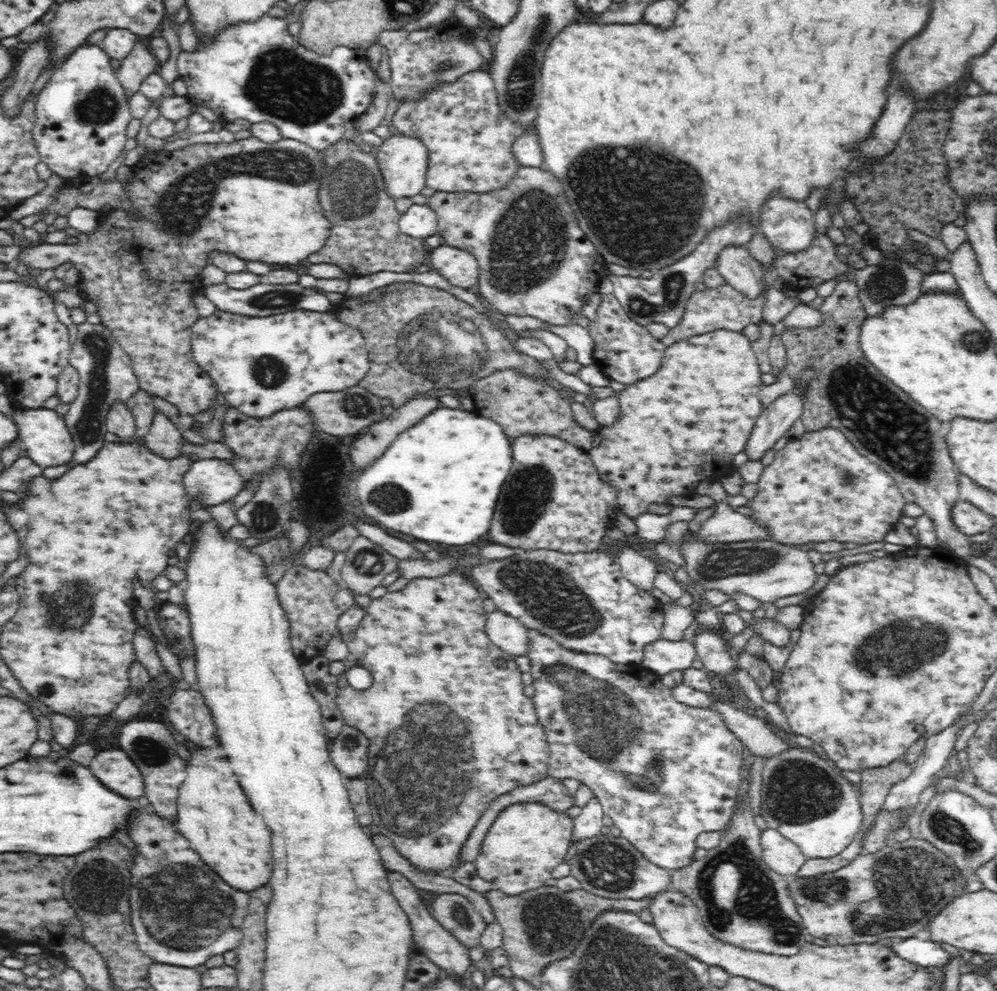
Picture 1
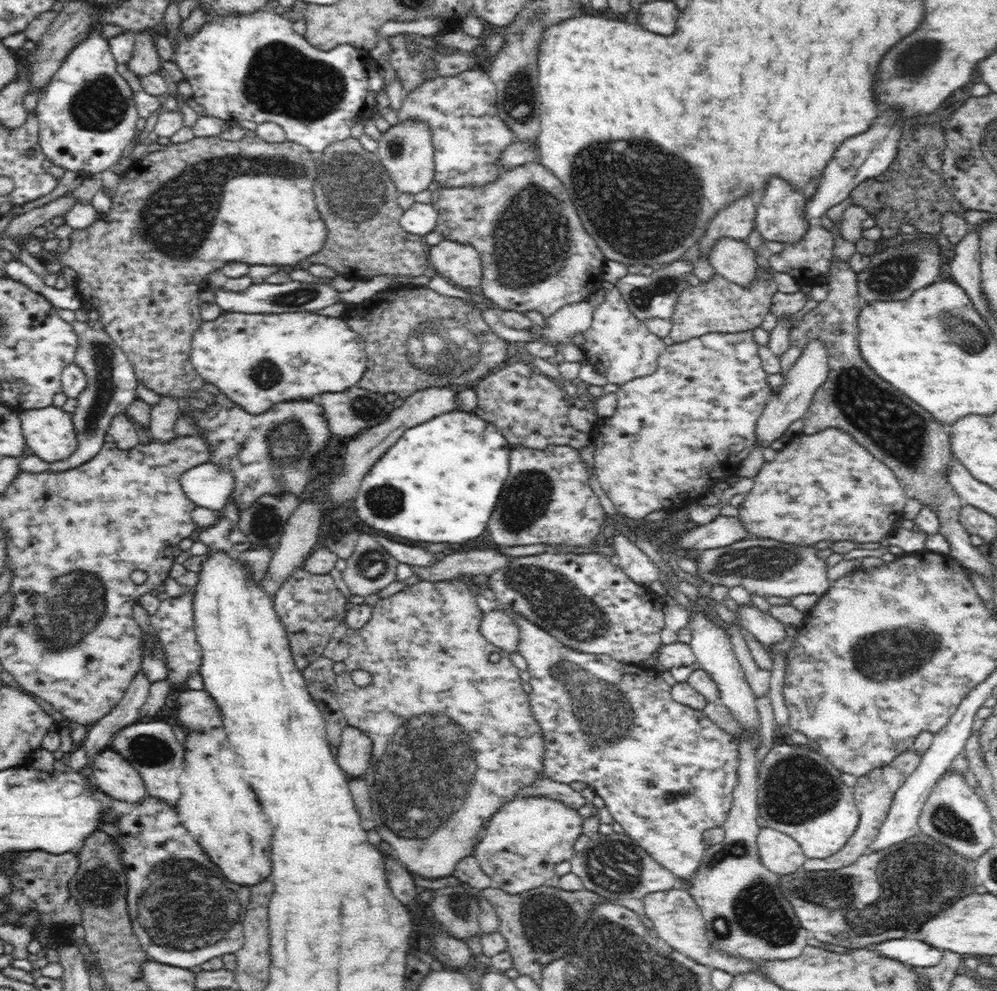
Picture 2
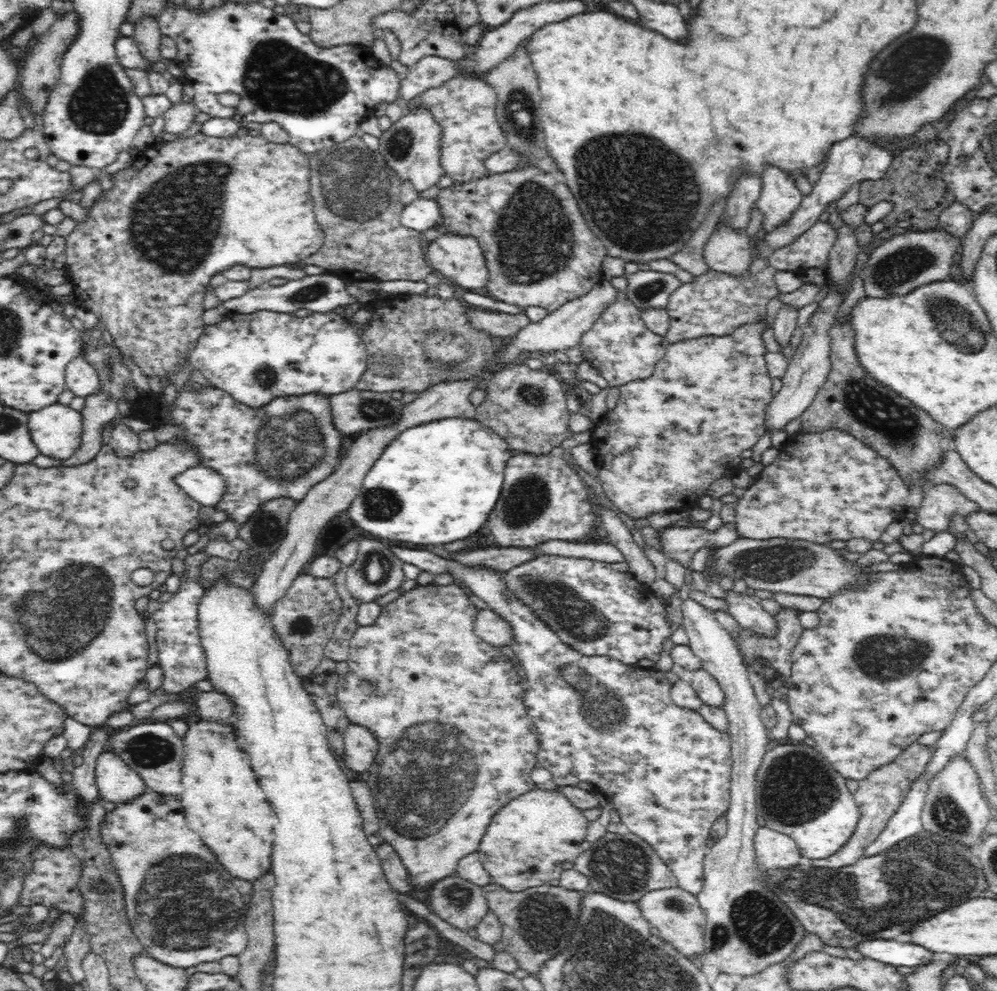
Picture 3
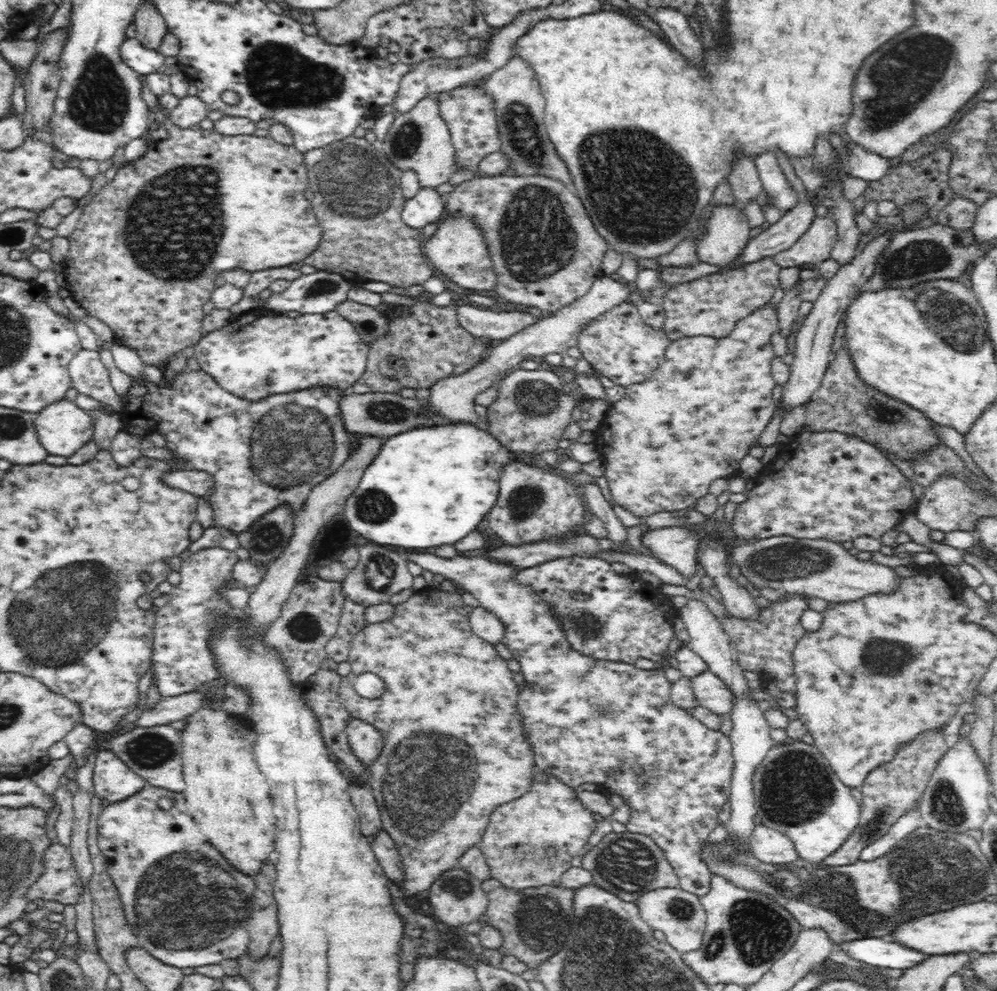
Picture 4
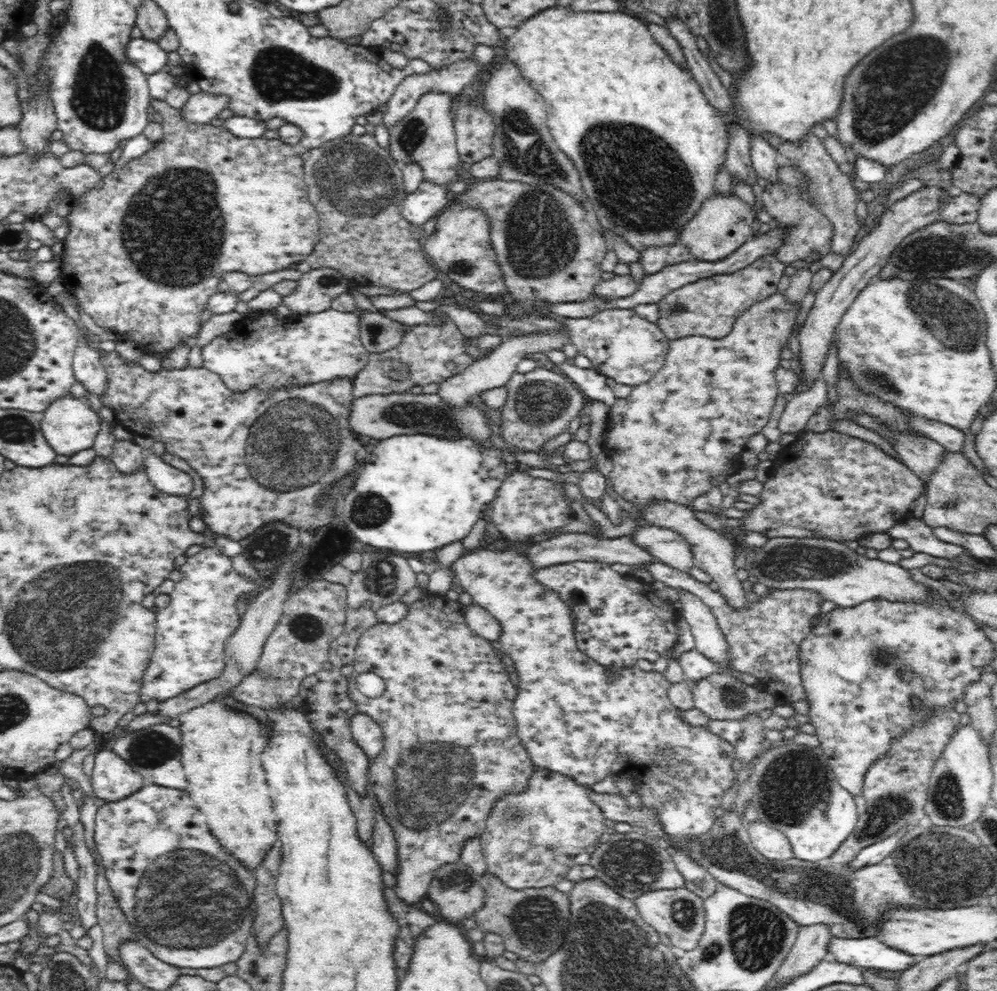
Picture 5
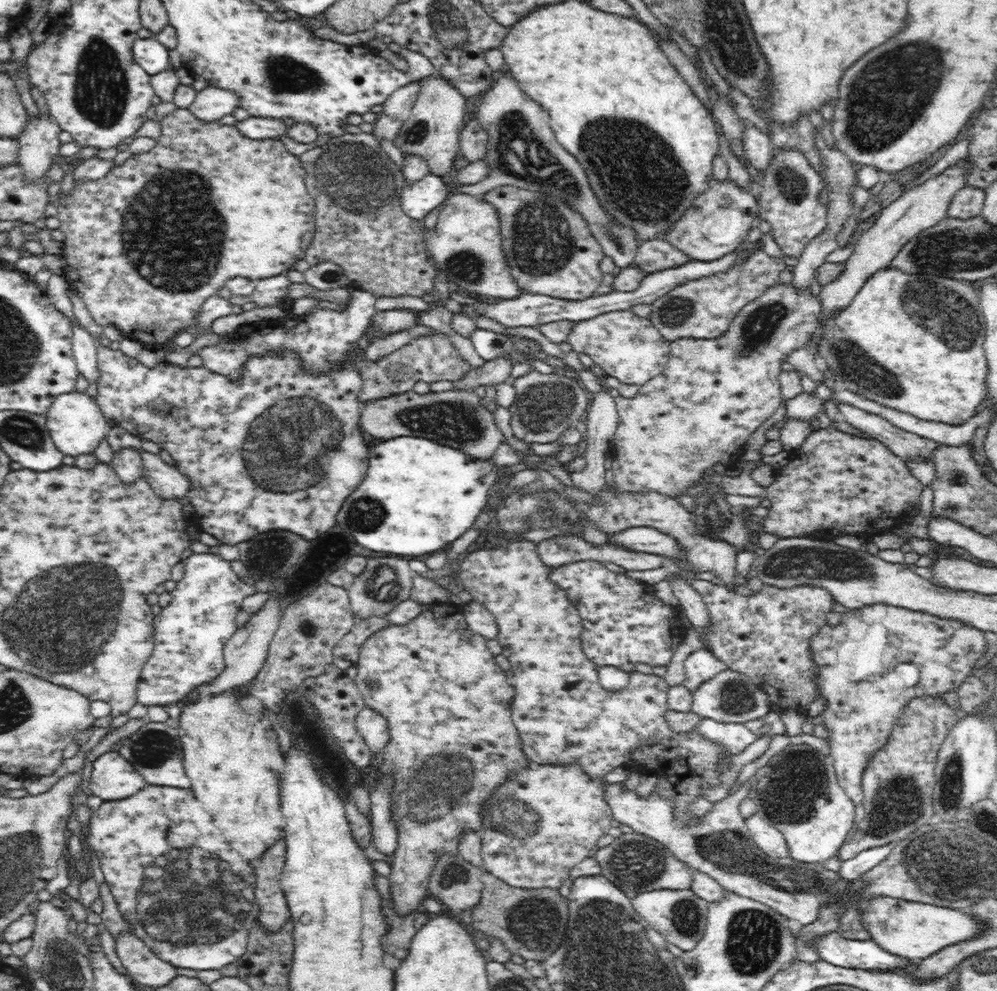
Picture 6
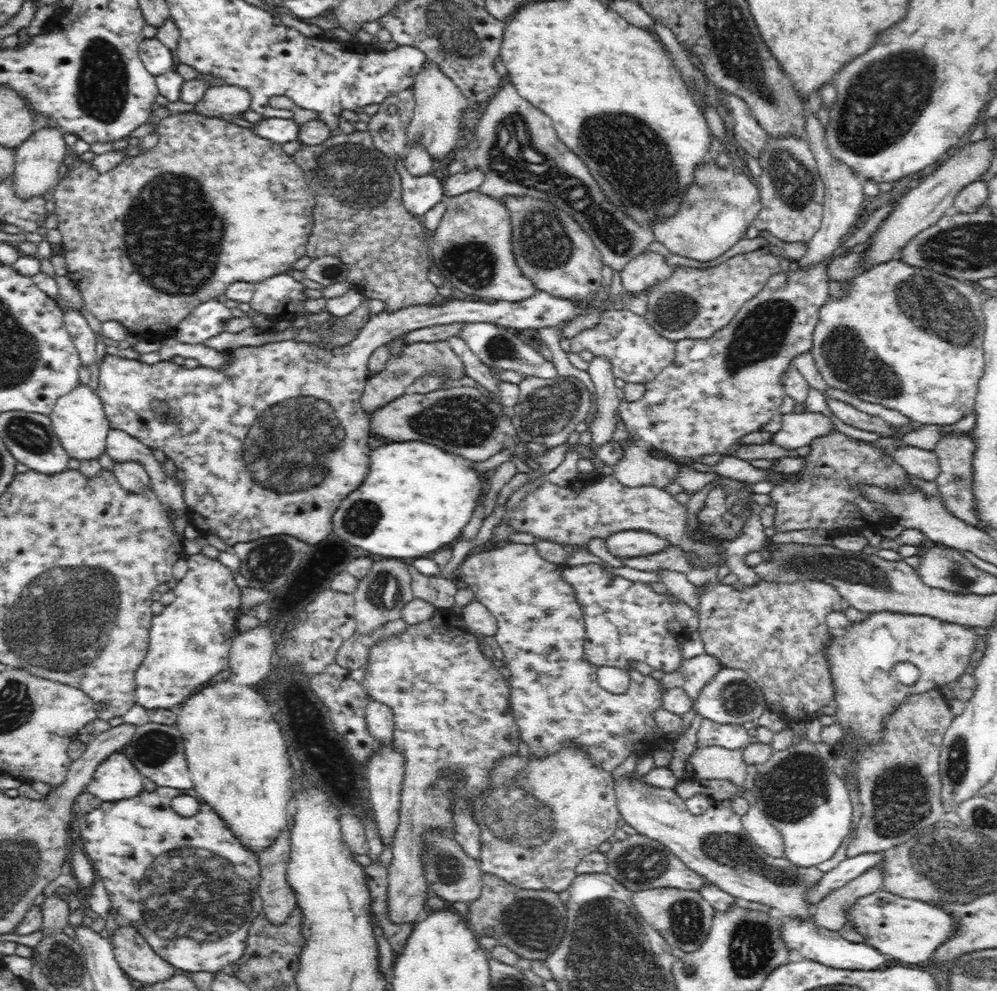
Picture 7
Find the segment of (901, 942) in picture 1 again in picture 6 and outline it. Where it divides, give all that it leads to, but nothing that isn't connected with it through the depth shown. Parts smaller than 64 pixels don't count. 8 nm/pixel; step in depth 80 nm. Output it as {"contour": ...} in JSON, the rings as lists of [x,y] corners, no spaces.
{"contour":[[[837,931],[814,938],[812,945],[820,959],[841,967],[892,971],[892,968],[904,968],[910,964],[908,959],[882,950],[872,939],[848,940]]]}

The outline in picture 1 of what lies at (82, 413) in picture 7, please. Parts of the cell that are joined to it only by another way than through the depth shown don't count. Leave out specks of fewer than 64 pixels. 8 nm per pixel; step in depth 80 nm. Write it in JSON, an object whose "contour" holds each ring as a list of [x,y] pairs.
{"contour":[[[16,407],[12,419],[17,424],[18,436],[21,438],[21,444],[24,444],[26,457],[34,464],[46,468],[46,466],[60,466],[72,460],[75,444],[69,427],[65,425],[65,418],[58,415],[54,409]]]}

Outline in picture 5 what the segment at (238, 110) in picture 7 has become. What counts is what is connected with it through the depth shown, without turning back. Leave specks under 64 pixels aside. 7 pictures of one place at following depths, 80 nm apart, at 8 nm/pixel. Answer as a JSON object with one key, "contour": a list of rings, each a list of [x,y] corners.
{"contour":[[[198,93],[191,95],[182,108],[182,117],[194,124],[208,124],[212,119],[216,119],[218,114],[228,108],[230,99],[224,94]]]}

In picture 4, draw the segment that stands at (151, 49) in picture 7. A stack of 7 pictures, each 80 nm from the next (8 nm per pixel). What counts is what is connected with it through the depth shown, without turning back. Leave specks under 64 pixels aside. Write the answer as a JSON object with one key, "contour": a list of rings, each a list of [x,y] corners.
{"contour":[[[128,37],[119,47],[123,63],[136,73],[144,76],[163,70],[165,56],[158,50],[144,48],[138,39]]]}

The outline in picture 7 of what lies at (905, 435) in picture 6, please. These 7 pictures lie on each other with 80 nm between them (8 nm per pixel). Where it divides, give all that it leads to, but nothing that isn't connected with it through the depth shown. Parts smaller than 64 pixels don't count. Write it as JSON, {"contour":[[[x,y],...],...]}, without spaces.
{"contour":[[[827,398],[826,402],[834,416],[837,416],[842,422],[866,432],[876,432],[882,438],[894,438],[900,440],[901,436],[896,433],[896,429],[889,422],[886,422],[882,417],[866,414],[851,404]]]}

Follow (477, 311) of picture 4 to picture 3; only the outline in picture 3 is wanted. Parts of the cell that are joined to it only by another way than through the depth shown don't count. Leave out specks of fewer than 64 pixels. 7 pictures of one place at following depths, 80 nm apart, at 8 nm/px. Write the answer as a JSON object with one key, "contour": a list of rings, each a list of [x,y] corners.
{"contour":[[[468,307],[466,317],[470,326],[486,331],[498,341],[504,342],[531,323],[524,313],[508,314],[499,311]]]}

